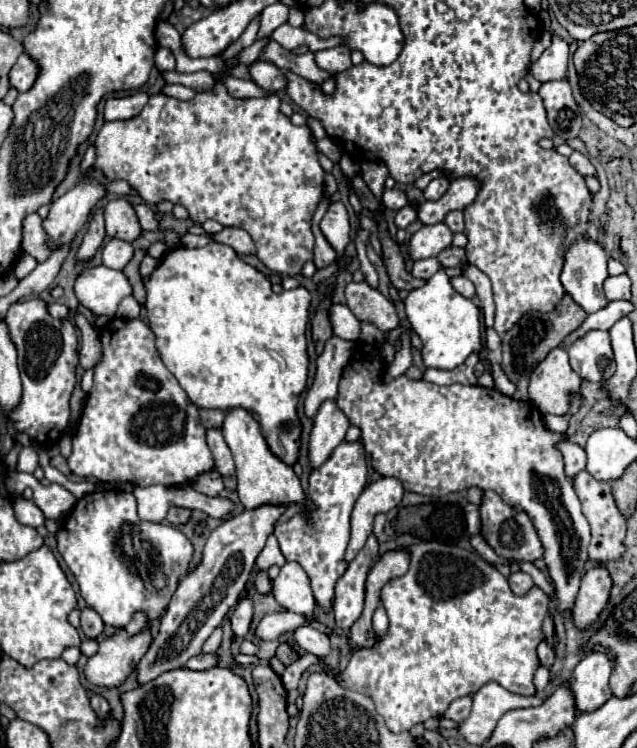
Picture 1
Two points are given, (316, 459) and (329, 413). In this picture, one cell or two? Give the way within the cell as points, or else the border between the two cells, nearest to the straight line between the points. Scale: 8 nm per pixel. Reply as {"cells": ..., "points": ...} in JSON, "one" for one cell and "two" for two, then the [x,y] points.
{"cells":"one","points":[[320,435]]}

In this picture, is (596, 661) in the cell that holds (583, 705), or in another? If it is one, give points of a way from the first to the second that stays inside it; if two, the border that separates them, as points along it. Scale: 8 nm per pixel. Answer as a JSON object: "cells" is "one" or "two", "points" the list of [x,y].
{"cells":"one","points":[[589,667]]}

